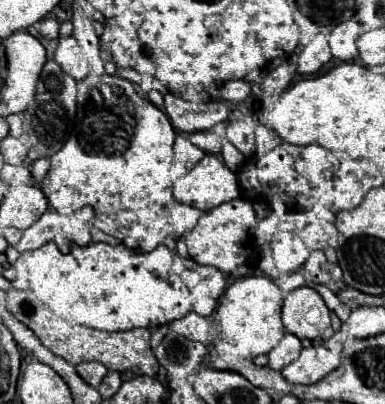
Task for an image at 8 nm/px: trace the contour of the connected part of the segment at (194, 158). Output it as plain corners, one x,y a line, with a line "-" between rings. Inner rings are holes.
177,134
177,138
175,138
175,160
173,160
171,176
177,178
177,176
187,174
203,156
205,156
205,152
199,150
199,148
189,140
189,136

